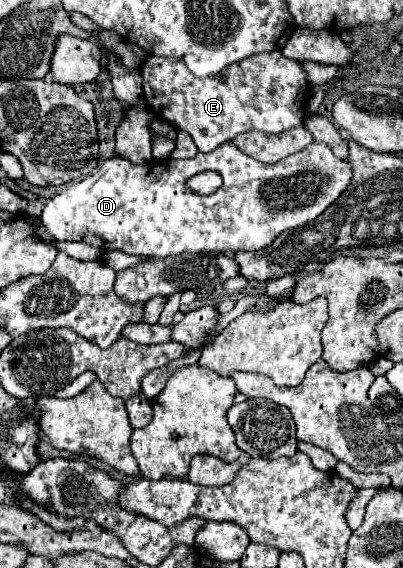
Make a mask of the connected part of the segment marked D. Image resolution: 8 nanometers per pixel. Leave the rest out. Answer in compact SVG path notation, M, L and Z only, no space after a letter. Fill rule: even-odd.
M232 141L222 143L212 153L198 153L194 159L166 159L162 163L134 165L124 157L114 157L102 163L102 167L86 179L70 185L42 209L42 225L58 241L84 241L98 245L100 249L118 249L130 255L144 257L170 257L184 251L192 253L236 253L236 251L262 251L282 231L302 227L322 215L350 185L352 165L338 159L326 143L312 143L306 149L290 155L274 165L264 165L244 155ZM204 171L216 171L222 175L224 185L212 195L190 193L186 181Z

